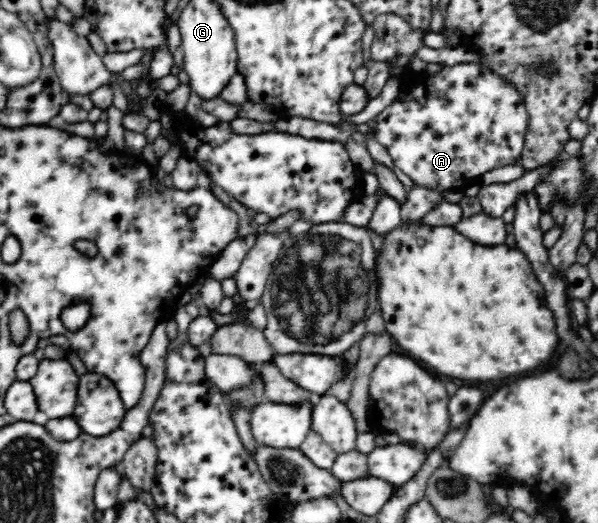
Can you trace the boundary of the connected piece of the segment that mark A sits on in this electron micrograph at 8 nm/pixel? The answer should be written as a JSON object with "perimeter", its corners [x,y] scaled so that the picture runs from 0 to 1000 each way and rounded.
{"perimeter":[[[771,120],[741,124],[726,140],[709,138],[699,164],[686,168],[672,163],[664,189],[627,222],[620,235],[629,239],[622,260],[651,291],[659,317],[691,348],[731,367],[754,363],[771,369],[811,329],[861,315],[871,304],[885,229],[878,185],[858,166],[858,159],[808,122]]]}

